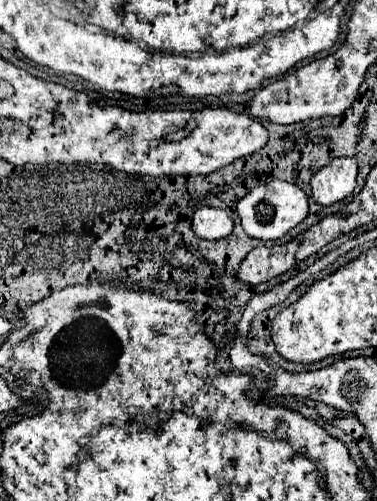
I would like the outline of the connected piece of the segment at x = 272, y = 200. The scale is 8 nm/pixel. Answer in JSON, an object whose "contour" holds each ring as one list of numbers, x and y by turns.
{"contour":[[274,179,274,181,270,181,270,187,258,185,244,199,240,199,238,215,240,215,244,231,250,237,262,239,262,241,280,239,308,215,308,197,298,185]]}

